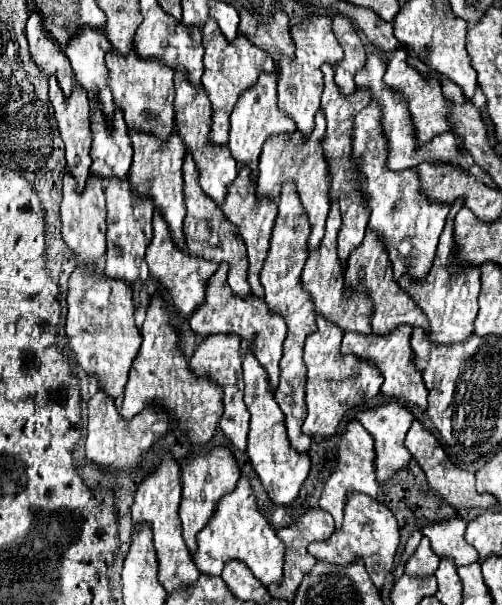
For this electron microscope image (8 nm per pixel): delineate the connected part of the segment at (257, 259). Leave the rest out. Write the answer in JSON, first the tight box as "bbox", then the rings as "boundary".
{"bbox":[222,169,278,299],"boundary":[[[240,169],[234,183],[230,183],[230,189],[228,189],[226,201],[222,205],[222,211],[224,211],[226,219],[236,227],[238,235],[242,237],[242,241],[246,245],[248,263],[250,263],[250,267],[248,267],[248,283],[252,287],[252,295],[258,297],[258,299],[264,299],[264,289],[260,285],[260,269],[262,269],[262,263],[264,263],[266,253],[268,253],[270,233],[272,233],[272,225],[274,225],[274,219],[276,219],[276,213],[278,213],[278,205],[274,201],[268,201],[268,199],[258,201],[256,195],[254,195],[254,183],[250,183],[250,171]]]}

